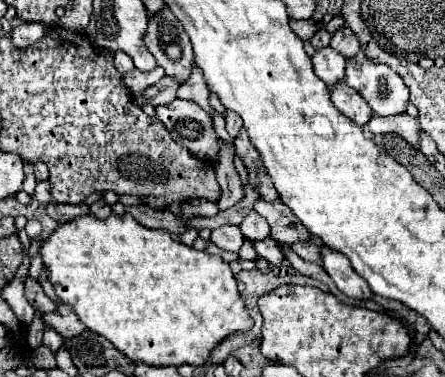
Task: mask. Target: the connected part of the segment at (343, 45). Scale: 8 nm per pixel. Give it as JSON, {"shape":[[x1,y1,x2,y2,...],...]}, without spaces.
{"shape":[[348,26,340,28,334,36,332,36,332,42,330,46,340,52,344,58,354,58,360,50,360,44,356,42,356,34,352,34,352,30,348,30]]}

